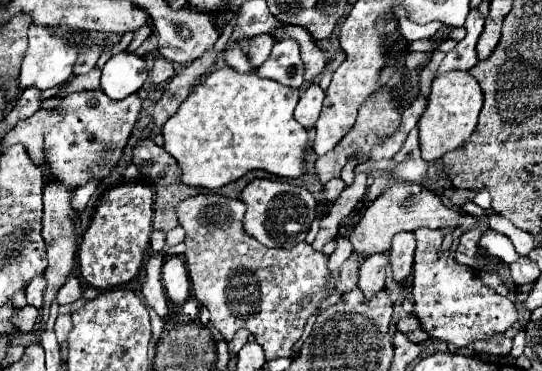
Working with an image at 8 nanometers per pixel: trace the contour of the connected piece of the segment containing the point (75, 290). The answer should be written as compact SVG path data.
M68 277L68 281L62 285L57 294L57 300L59 305L67 305L80 299L80 293L82 293L82 287L78 283L76 277Z

